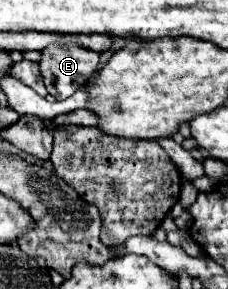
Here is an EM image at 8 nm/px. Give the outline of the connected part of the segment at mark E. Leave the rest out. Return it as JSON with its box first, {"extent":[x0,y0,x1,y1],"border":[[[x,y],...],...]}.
{"extent":[39,45,100,101],"border":[[[49,45],[41,51],[39,65],[47,91],[63,101],[95,75],[99,62],[100,53],[79,45]]]}

